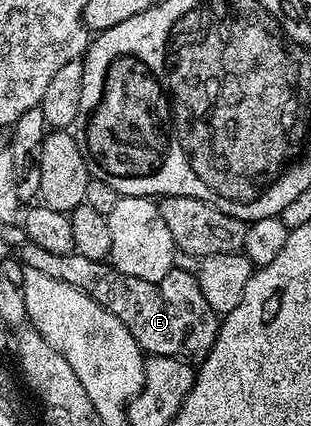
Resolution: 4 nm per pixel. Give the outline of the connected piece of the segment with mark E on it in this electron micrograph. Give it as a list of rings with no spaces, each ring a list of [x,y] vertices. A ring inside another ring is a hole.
[[[25,243],[18,248],[18,256],[27,267],[34,270],[42,270],[50,278],[58,278],[58,282],[66,282],[66,286],[74,286],[82,290],[94,302],[98,302],[107,312],[114,314],[126,330],[138,342],[141,352],[148,356],[166,355],[179,357],[187,362],[199,362],[207,357],[210,349],[216,345],[216,335],[222,327],[221,317],[206,302],[206,297],[202,295],[202,290],[198,286],[195,275],[186,270],[173,268],[162,282],[142,282],[142,278],[130,278],[130,274],[122,274],[111,263],[95,260],[94,258],[82,258],[82,254],[71,252],[70,254],[50,254],[44,252],[42,246],[34,246]]]

